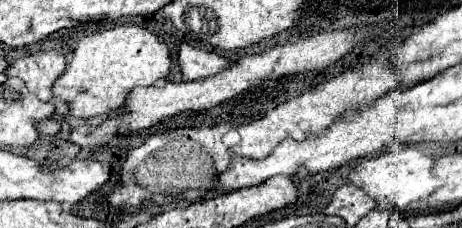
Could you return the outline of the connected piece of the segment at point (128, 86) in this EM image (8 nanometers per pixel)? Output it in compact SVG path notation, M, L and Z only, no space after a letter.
M120 25L84 37L74 51L72 63L52 87L52 93L68 107L70 115L88 119L124 107L128 93L134 87L148 87L160 79L166 79L170 71L170 49L162 39L144 27Z

